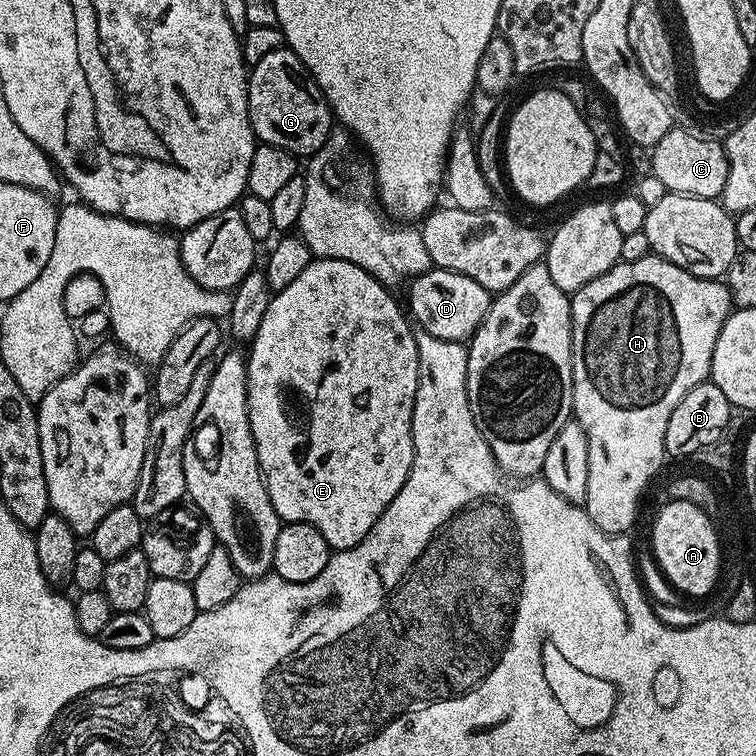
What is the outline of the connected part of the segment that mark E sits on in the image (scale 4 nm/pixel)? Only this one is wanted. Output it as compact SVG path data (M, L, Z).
M313 259L311 264L290 282L282 291L273 295L258 334L250 341L252 352L248 357L248 413L250 430L254 434L254 446L258 450L258 462L270 494L270 502L284 524L309 524L326 538L329 549L353 548L378 522L378 518L394 502L398 490L410 474L414 462L414 442L412 441L412 419L414 402L418 394L420 377L420 355L416 345L416 334L405 309L396 305L391 291L376 281L362 266L345 260Z

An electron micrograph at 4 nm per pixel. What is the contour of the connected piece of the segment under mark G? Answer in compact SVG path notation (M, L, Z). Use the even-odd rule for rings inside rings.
M287 46L280 47L250 68L248 73L248 113L252 129L257 141L270 146L278 146L282 150L291 152L297 158L311 157L323 144L329 143L334 125L332 107L328 105L328 99L322 94L322 90L314 82L314 78L306 70L306 66Z

